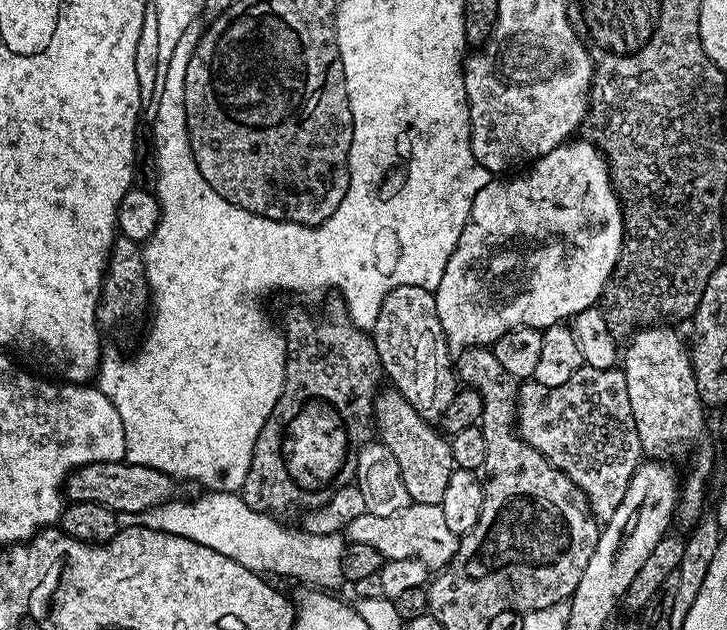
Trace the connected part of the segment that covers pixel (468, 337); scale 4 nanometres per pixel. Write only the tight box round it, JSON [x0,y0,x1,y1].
[434,139,624,350]

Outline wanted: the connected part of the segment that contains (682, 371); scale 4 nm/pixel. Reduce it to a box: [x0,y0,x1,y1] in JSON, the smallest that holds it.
[622,326,706,458]

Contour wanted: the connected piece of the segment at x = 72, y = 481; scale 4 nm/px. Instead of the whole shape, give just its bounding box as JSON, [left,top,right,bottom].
[62,460,177,514]

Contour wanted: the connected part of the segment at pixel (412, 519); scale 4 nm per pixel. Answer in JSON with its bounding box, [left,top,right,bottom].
[346,503,458,570]

